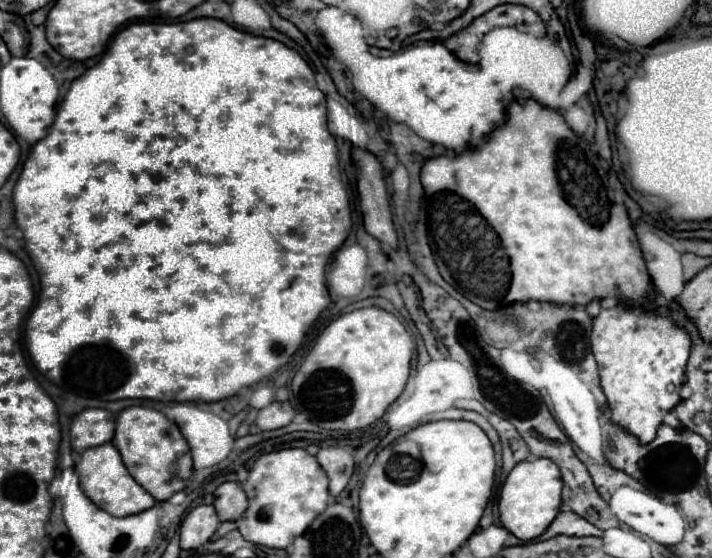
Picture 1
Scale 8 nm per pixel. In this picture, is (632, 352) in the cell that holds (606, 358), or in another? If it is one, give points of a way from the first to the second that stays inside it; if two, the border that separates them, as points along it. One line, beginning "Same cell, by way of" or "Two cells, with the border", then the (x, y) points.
Same cell, by way of (620, 364)

